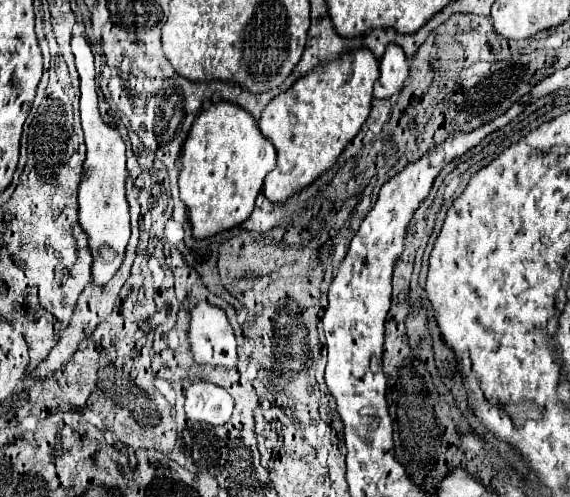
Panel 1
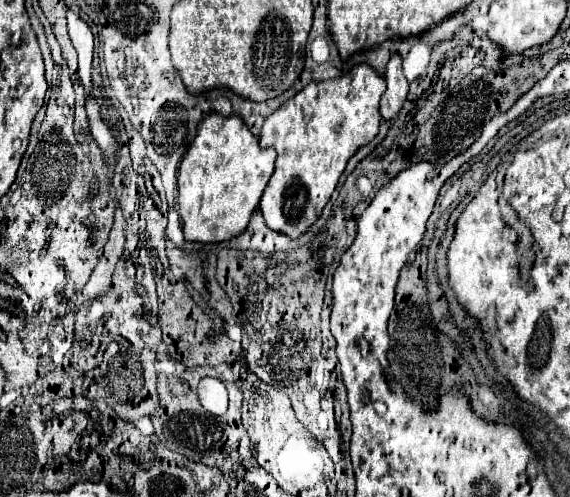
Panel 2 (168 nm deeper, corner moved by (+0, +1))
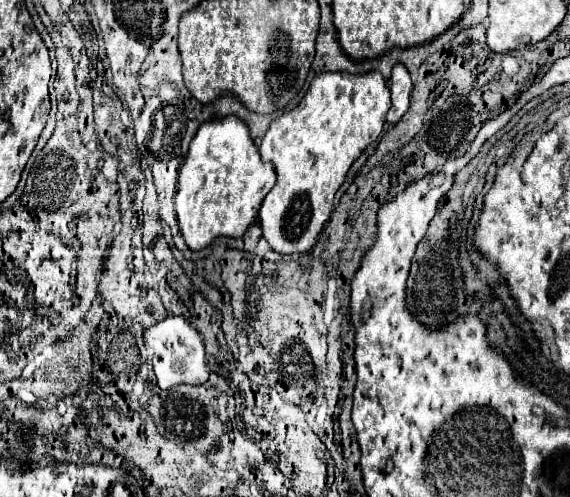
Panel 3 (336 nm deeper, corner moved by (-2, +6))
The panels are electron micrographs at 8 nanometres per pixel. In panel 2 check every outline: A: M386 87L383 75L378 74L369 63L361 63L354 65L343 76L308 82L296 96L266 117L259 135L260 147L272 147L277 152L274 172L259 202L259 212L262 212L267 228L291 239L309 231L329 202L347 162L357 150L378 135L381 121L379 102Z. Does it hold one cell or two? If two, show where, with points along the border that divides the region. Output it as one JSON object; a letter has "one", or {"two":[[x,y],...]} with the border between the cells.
{"A":"one"}

